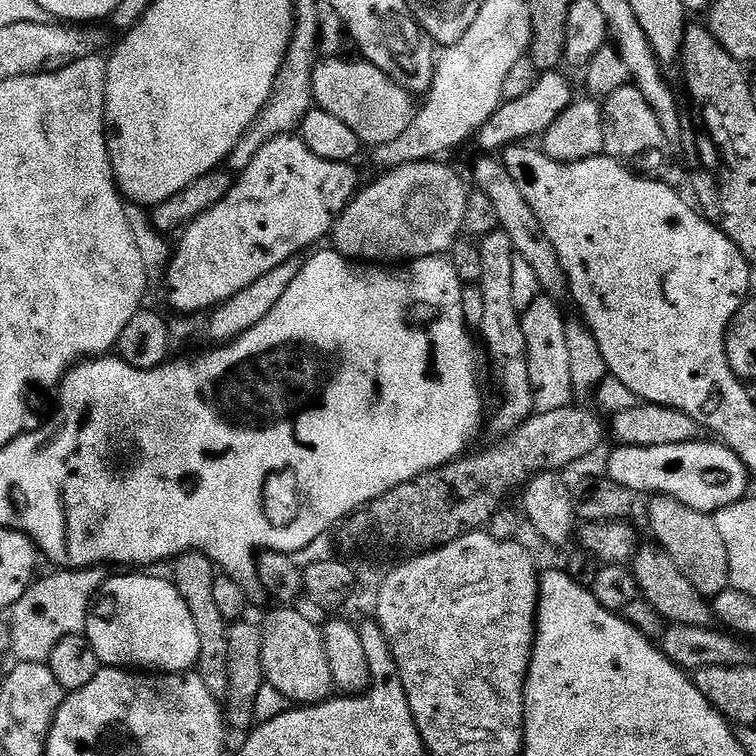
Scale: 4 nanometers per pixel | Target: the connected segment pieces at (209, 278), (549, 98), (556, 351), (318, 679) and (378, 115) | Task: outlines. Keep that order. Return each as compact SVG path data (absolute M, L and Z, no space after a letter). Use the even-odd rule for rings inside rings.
M287 134L287 135L278 136L266 142L266 144L262 146L262 150L258 150L257 154L254 155L253 161L250 162L248 166L246 166L243 172L239 173L239 175L235 177L233 186L231 190L229 190L228 193L226 194L226 198L222 198L222 202L218 202L218 206L214 206L210 210L206 210L206 214L202 214L196 220L193 220L191 224L187 225L187 227L185 227L183 231L179 233L179 236L181 235L180 241L178 241L177 244L174 244L174 251L171 253L170 259L168 262L168 267L166 269L166 277L168 276L168 304L170 307L173 308L174 310L173 313L197 314L196 312L200 310L204 310L204 309L205 311L211 310L215 308L216 305L223 304L224 301L230 299L230 297L233 296L234 294L238 294L238 290L246 290L246 286L250 286L250 282L254 282L258 278L262 278L262 274L270 274L270 270L274 270L274 266L282 266L282 262L286 262L289 258L291 258L291 256L300 256L301 253L303 253L302 251L303 248L309 247L308 249L311 249L313 246L316 246L316 245L311 246L311 244L318 243L319 240L323 238L323 236L325 239L325 237L327 237L329 233L331 233L332 225L336 223L337 216L339 216L340 213L344 211L344 207L346 207L346 205L349 202L351 202L353 196L356 195L358 189L361 187L362 181L360 181L359 178L356 177L356 172L354 169L352 169L352 167L353 165L351 163L339 164L338 162L330 162L326 158L318 158L318 154L314 154L313 152L311 152L311 150L308 149L306 145L304 145L303 139L301 139L301 137L296 134Z
M544 70L537 75L534 86L522 98L504 100L500 109L480 128L480 152L496 154L508 147L509 144L528 142L531 136L543 137L544 132L554 122L566 106L570 106L574 99L572 84L563 76L560 70Z
M539 294L532 304L521 311L520 325L522 334L526 339L527 346L527 369L530 371L530 386L532 406L536 412L549 413L550 410L558 410L569 407L574 400L574 393L571 384L570 353L566 346L566 316L563 316L561 305L545 296Z
M276 606L260 628L262 634L262 670L267 684L274 686L296 706L321 704L333 695L330 664L326 662L324 635L292 606Z
M324 58L315 65L312 72L313 101L315 107L326 114L334 114L341 122L346 122L354 134L358 134L361 145L375 146L394 142L410 126L416 115L417 105L412 104L413 93L407 92L398 82L394 82L378 66L369 64L363 58L340 60Z

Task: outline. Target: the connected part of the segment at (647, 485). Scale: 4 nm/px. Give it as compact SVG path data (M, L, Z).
M697 438L670 446L616 446L608 456L606 475L609 480L626 486L634 494L648 492L669 496L690 510L715 514L723 508L739 505L748 492L748 468L727 444L715 439Z

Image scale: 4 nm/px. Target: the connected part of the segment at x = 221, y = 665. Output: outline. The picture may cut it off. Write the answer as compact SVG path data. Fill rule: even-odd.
M182 552L171 561L172 573L170 579L172 584L182 594L182 602L190 606L190 614L194 617L194 627L198 630L198 642L200 653L195 671L206 682L206 690L217 698L228 695L228 630L229 621L225 620L218 606L214 602L214 582L218 575L218 569L212 563L212 559L203 556L201 552Z

